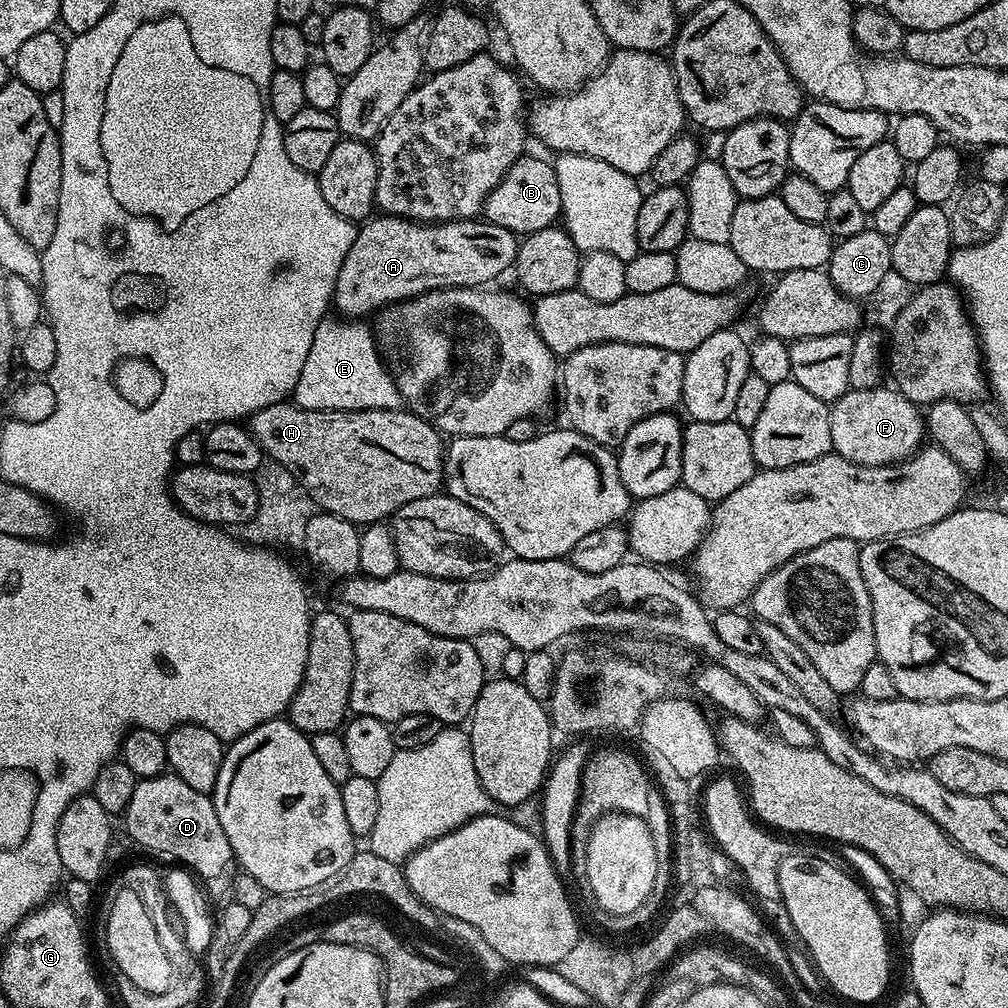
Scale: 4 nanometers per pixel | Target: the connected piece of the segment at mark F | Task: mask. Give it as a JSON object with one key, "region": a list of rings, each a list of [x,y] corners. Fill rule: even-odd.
{"region":[[[892,386],[843,392],[831,405],[828,417],[832,452],[862,466],[897,464],[915,456],[926,440],[921,409]]]}

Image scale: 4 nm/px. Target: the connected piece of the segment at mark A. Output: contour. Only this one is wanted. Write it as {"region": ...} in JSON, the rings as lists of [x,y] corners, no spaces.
{"region":[[[387,214],[377,215],[375,218],[369,219],[357,231],[354,238],[354,246],[350,246],[350,254],[346,254],[346,262],[342,262],[342,270],[338,270],[338,282],[334,286],[334,294],[332,295],[332,304],[334,305],[341,317],[344,318],[368,318],[373,314],[379,313],[388,307],[389,304],[399,304],[405,300],[415,300],[417,296],[424,292],[433,292],[439,288],[479,288],[481,286],[491,285],[491,280],[496,280],[504,271],[511,269],[516,263],[516,250],[518,247],[518,237],[516,233],[506,230],[502,226],[494,226],[489,224],[483,218],[473,218],[470,220],[445,220],[442,224],[421,224],[414,220],[404,220],[401,216],[389,216]]]}

